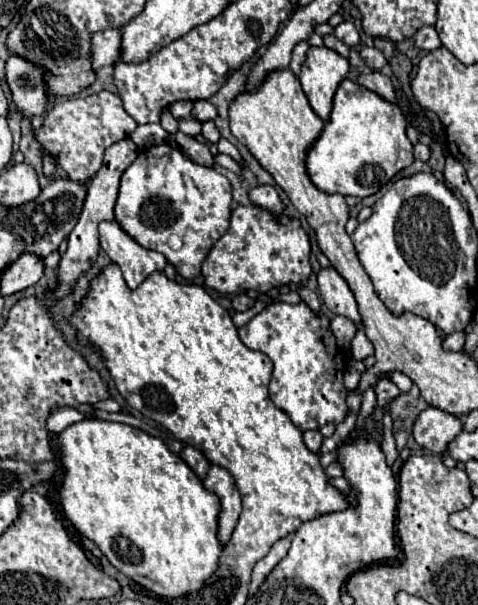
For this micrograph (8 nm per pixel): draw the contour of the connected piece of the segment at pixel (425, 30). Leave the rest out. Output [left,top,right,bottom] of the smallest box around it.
[414,27,442,51]

